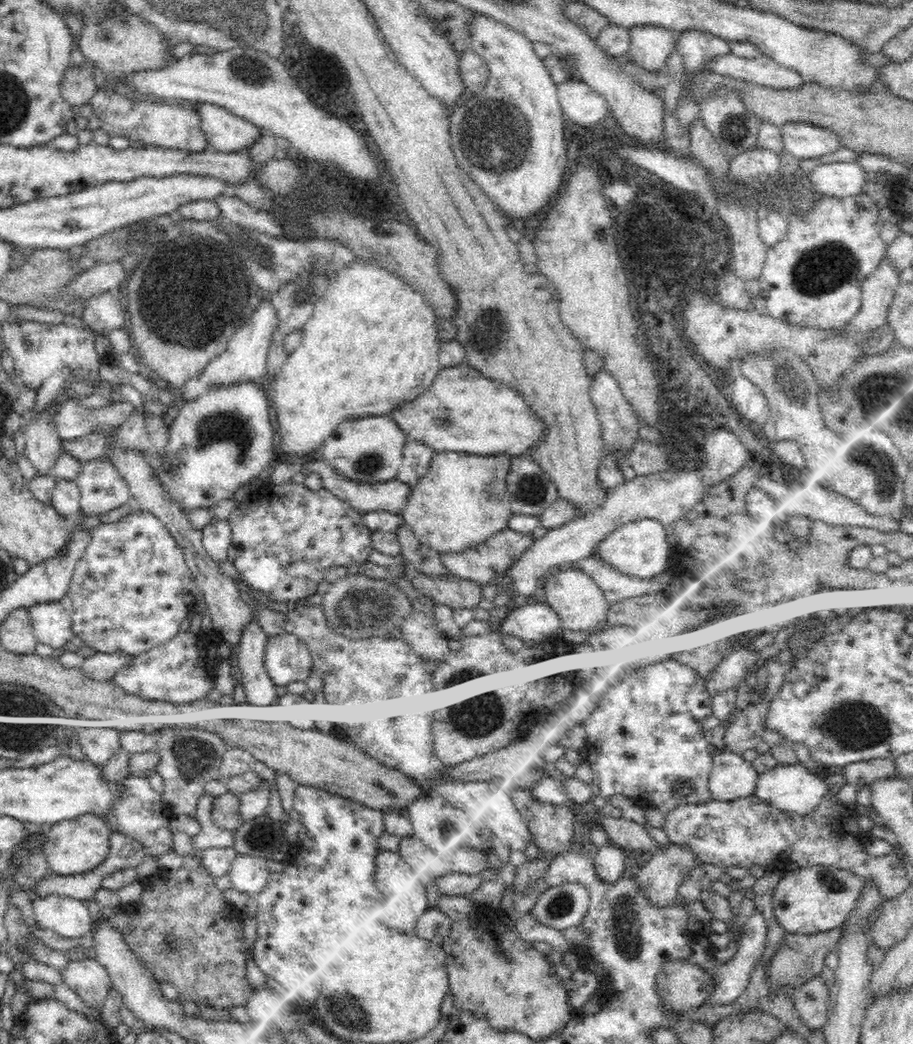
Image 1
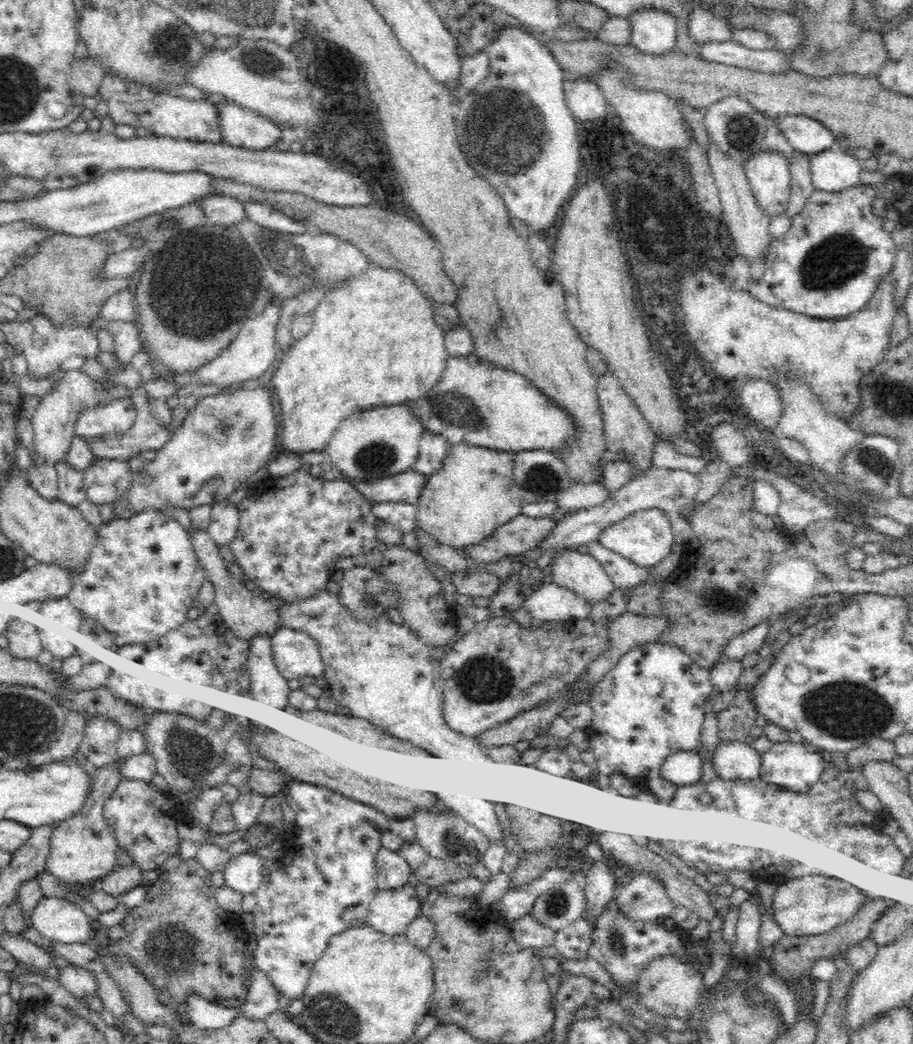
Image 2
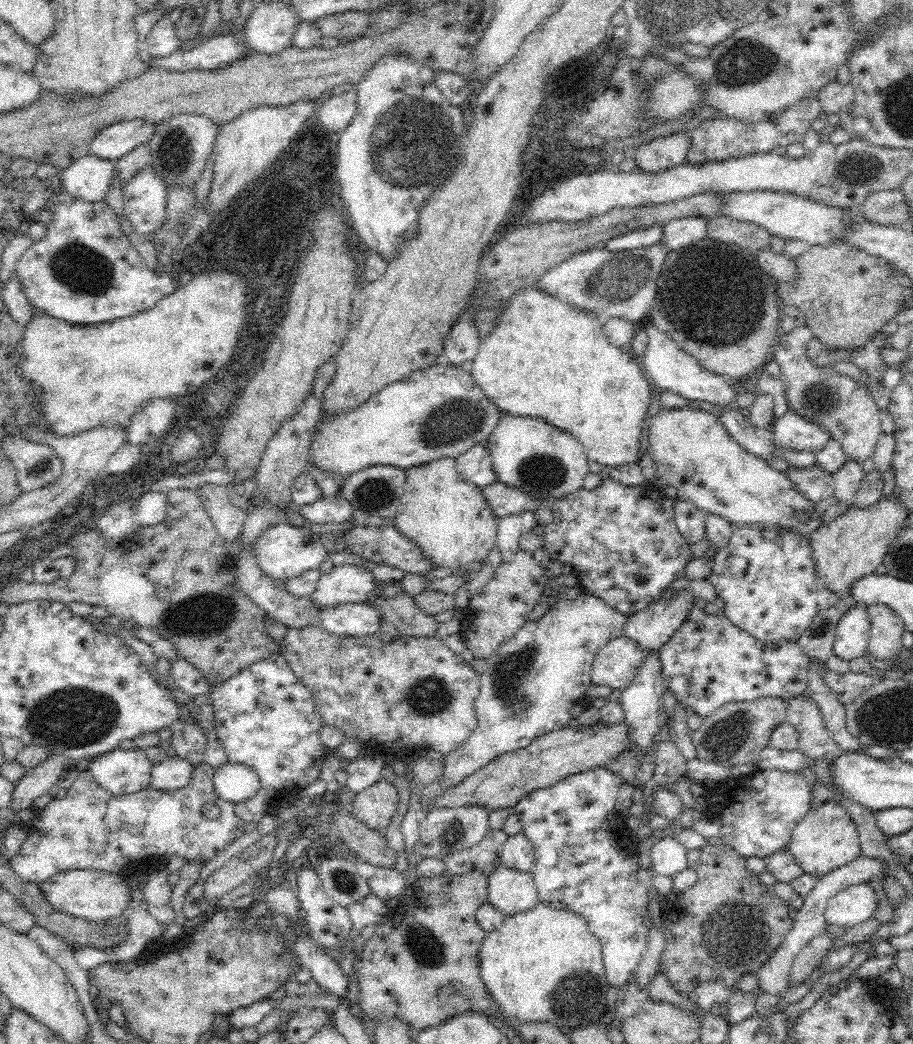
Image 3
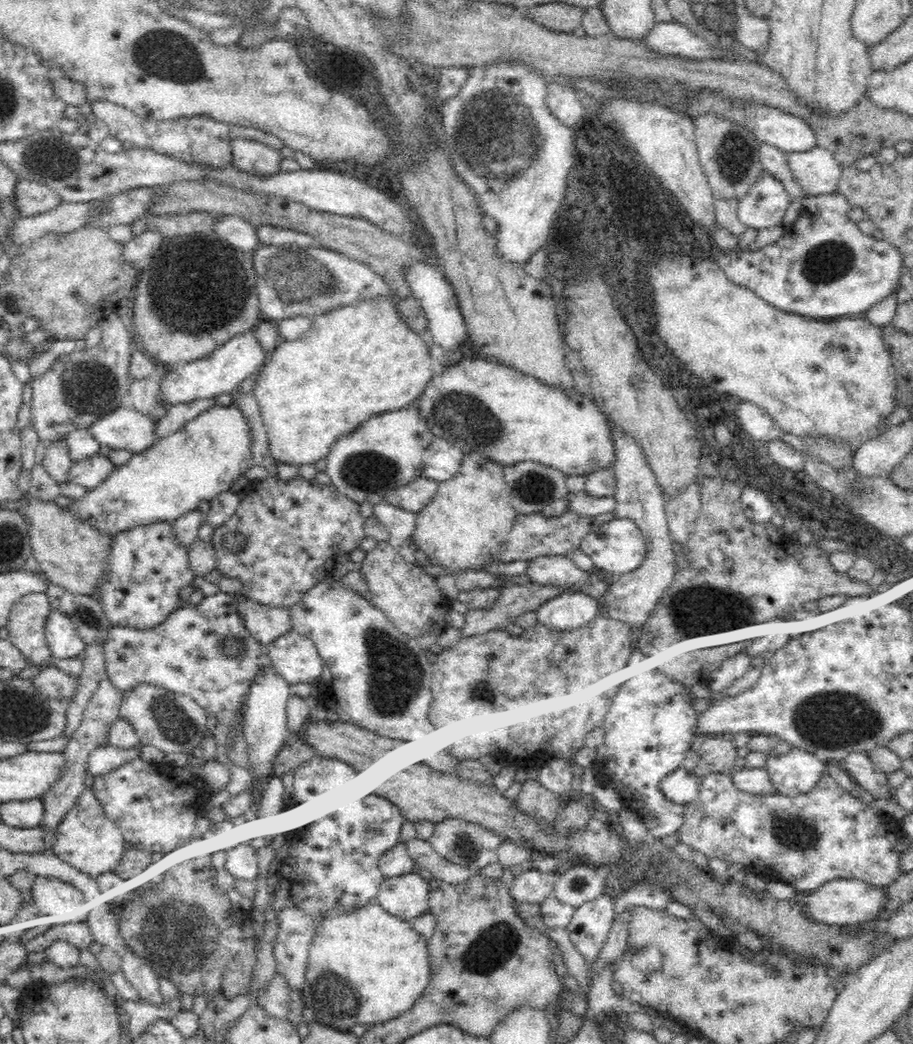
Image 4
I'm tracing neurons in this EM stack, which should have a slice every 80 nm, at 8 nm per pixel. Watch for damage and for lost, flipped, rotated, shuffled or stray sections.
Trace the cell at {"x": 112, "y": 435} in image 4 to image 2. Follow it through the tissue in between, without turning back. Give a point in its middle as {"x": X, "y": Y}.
{"x": 115, "y": 417}

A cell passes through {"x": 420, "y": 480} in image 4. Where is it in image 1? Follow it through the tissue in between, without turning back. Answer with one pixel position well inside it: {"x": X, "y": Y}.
{"x": 391, "y": 496}

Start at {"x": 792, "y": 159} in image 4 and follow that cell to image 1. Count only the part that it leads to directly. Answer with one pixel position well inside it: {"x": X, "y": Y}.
{"x": 837, "y": 179}

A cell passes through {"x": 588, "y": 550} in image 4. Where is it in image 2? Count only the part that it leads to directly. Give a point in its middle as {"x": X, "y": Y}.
{"x": 646, "y": 538}

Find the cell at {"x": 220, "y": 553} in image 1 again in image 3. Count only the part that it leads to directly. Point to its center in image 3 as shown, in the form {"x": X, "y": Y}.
{"x": 689, "y": 520}

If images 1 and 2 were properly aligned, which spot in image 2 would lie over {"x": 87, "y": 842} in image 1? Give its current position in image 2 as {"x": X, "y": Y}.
{"x": 87, "y": 847}

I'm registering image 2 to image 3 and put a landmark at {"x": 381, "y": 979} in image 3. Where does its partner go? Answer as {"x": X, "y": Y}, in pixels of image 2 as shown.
{"x": 526, "y": 994}

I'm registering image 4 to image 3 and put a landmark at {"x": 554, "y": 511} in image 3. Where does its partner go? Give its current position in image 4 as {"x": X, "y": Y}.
{"x": 356, "y": 506}

